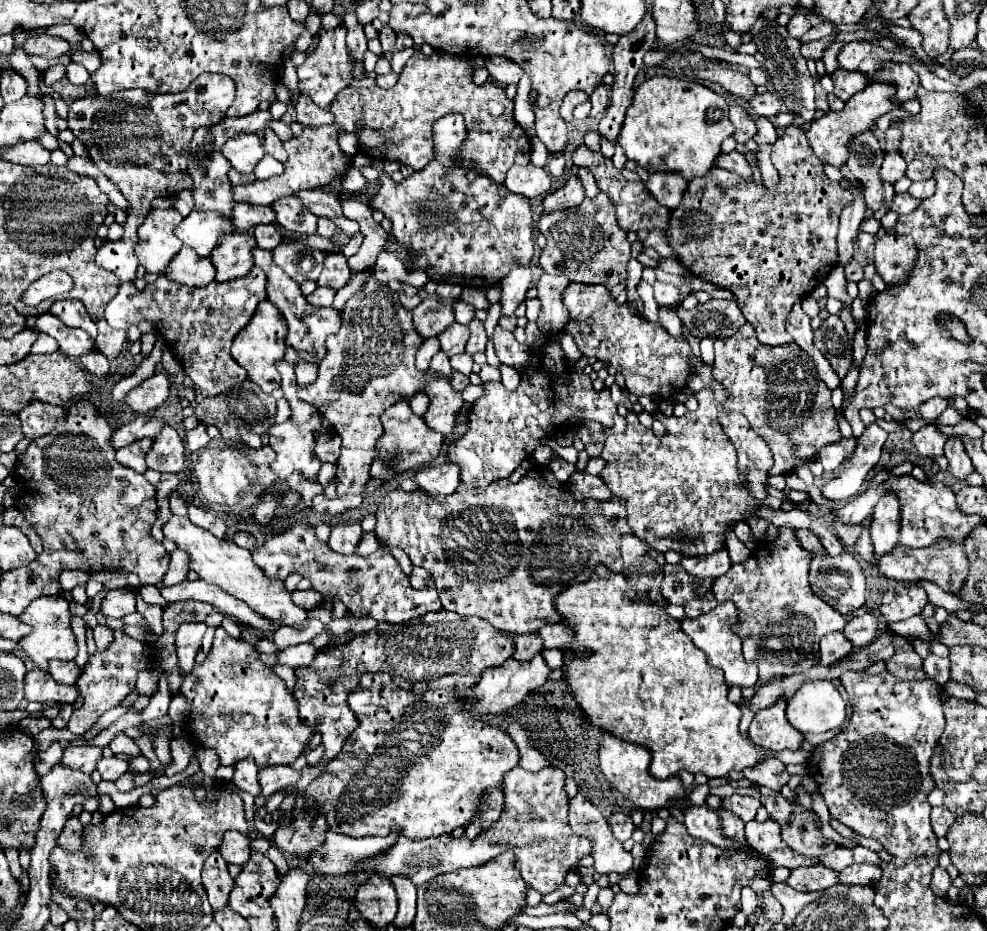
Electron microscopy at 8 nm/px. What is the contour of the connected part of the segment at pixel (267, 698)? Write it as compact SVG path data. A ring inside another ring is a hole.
M223 628L215 630L213 650L205 662L185 678L185 700L193 714L187 724L189 736L199 736L201 748L217 750L221 764L237 764L247 756L255 758L259 766L293 764L315 734L315 728L299 718L285 682L259 660L251 644L231 638Z

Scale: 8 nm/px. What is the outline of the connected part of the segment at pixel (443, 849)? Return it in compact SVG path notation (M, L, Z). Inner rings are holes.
M515 766L503 778L505 810L501 812L499 820L477 838L471 840L465 836L455 838L451 834L443 834L427 840L409 840L399 836L397 842L385 850L385 854L355 864L347 878L353 886L361 886L377 876L401 876L409 878L415 886L423 886L439 874L481 866L499 852L511 850L515 852L515 868L527 880L527 886L539 890L541 894L549 894L563 882L565 872L575 868L583 856L591 854L591 842L577 836L567 822L569 798L563 790L563 782L565 774L559 768L543 768L539 774L531 774Z

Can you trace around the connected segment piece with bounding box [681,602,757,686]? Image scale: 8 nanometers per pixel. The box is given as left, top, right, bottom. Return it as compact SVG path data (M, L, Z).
M731 602L719 604L717 608L713 608L707 614L701 614L699 618L687 618L685 622L681 622L681 629L691 642L705 652L707 662L715 668L721 668L725 672L725 680L729 686L755 686L757 682L757 666L755 664L747 664L743 660L741 654L741 642L739 636L733 634L733 630L729 628L729 624L735 622L735 606L731 606Z

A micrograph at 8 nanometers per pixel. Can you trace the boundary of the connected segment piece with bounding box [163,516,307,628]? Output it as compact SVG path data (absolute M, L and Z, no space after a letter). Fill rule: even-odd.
M173 516L163 526L163 534L165 534L165 538L173 540L179 550L189 554L189 558L191 558L189 570L197 572L201 580L221 586L227 594L247 602L253 610L259 610L259 614L263 614L265 618L271 618L275 622L291 626L291 628L305 628L307 626L307 612L291 602L291 594L283 588L283 582L271 582L259 570L259 566L255 566L255 562L251 560L251 552L249 550L239 548L235 542L221 540L221 538L213 536L211 532L195 526L185 516L183 518L181 516Z

